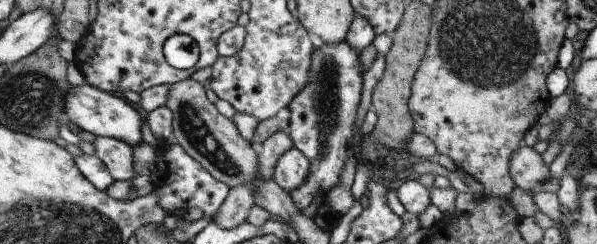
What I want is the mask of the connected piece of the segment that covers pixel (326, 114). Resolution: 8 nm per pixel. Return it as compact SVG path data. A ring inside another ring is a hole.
M348 39L337 45L325 45L316 41L315 51L311 55L309 83L301 93L297 93L286 110L290 118L288 132L294 147L303 151L311 161L309 179L299 189L289 192L299 211L307 209L319 191L321 197L327 197L329 191L339 183L339 175L347 159L345 155L354 133L357 109L361 103L365 74L359 62L362 50L353 49Z

